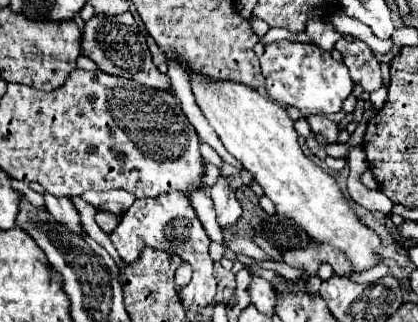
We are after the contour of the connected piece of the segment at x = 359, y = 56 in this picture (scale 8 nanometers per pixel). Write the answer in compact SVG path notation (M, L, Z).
M339 39L335 47L343 55L343 63L349 67L351 77L357 85L361 85L367 93L373 93L381 87L379 61L363 41Z

